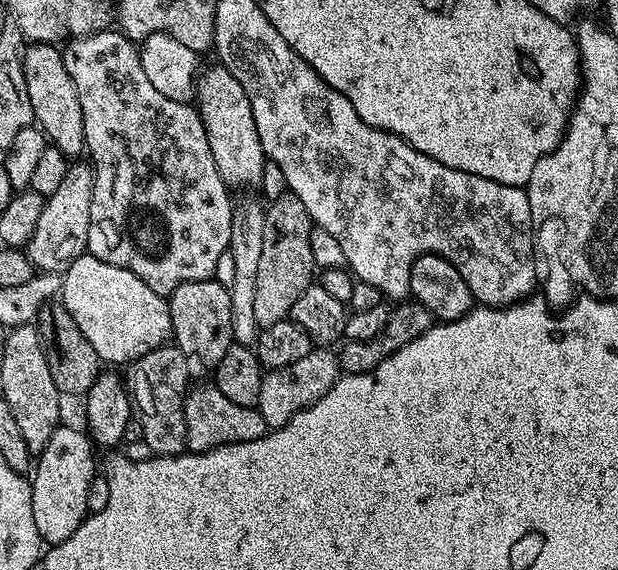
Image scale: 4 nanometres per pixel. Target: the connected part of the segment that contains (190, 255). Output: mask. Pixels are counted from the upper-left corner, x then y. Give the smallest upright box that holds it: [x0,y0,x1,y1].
[63,30,235,298]

